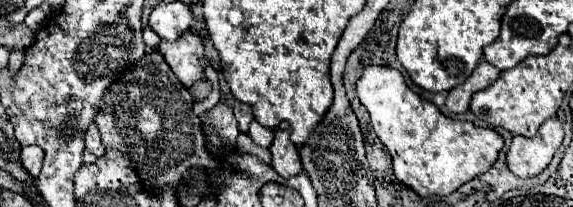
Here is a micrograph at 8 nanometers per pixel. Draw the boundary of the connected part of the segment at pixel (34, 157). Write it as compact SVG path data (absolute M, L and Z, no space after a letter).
M22 146L22 164L24 164L24 168L32 176L38 176L40 174L42 160L44 160L42 148L38 148L38 146Z

